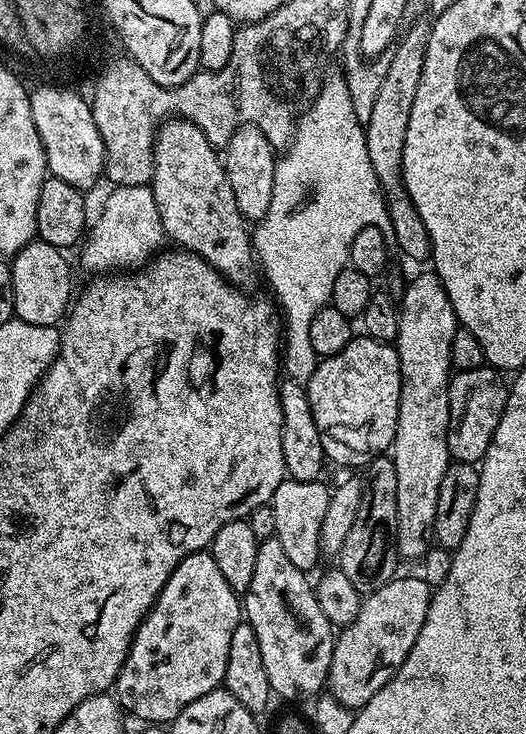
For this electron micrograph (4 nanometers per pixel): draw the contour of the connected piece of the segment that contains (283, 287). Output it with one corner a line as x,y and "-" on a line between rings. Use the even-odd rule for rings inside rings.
336,74
329,84
328,81
321,83
316,97
300,113
291,142
276,161
270,210
266,210
251,233
254,255
262,269
263,279
264,276
268,279
271,295
282,313
282,372
287,379
307,385
314,374
318,357
310,342
312,319
318,310
329,307
334,281
344,268
349,267
350,242
354,242
362,226
371,224
376,224
386,234
392,231
384,192
374,174
374,166
370,166
364,125
355,117
346,78

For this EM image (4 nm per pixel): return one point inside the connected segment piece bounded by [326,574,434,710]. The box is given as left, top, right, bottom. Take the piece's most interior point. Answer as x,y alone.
368,652

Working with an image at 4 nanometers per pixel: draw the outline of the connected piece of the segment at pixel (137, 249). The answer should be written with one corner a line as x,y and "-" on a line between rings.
148,184
138,186
116,186
102,212
94,216
86,232
80,254
80,264
92,274
112,274
117,270
135,270
148,263
165,247
166,237
162,218
158,214
158,202
154,202
154,194

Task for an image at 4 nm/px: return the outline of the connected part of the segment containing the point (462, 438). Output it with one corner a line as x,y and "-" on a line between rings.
491,366
456,372
449,380
450,426
448,427
448,454
453,461
476,464
484,459
486,450
492,444
494,430
498,430
498,422
504,413
504,407
508,401
508,390
509,385
506,383
505,377

